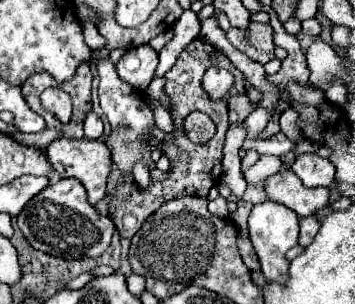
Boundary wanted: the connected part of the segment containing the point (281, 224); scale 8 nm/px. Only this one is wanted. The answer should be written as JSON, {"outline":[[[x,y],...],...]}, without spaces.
{"outline":[[[266,200],[266,202],[256,204],[252,208],[252,212],[248,216],[248,226],[250,226],[250,240],[254,244],[254,250],[260,258],[260,264],[262,264],[262,272],[268,278],[268,282],[276,282],[276,284],[288,282],[288,260],[284,258],[284,254],[292,246],[298,244],[300,218],[296,216],[296,212],[292,212],[284,204],[276,204],[272,200]]]}

